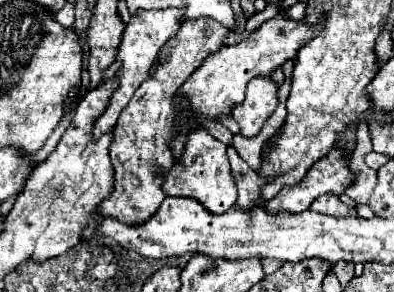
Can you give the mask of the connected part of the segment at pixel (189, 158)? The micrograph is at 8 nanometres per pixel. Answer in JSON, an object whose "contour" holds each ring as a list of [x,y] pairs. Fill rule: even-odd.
{"contour":[[[195,127],[187,133],[187,141],[179,161],[163,173],[163,193],[177,197],[193,197],[211,213],[225,213],[237,201],[237,187],[229,171],[227,145],[217,141],[205,127]]]}

